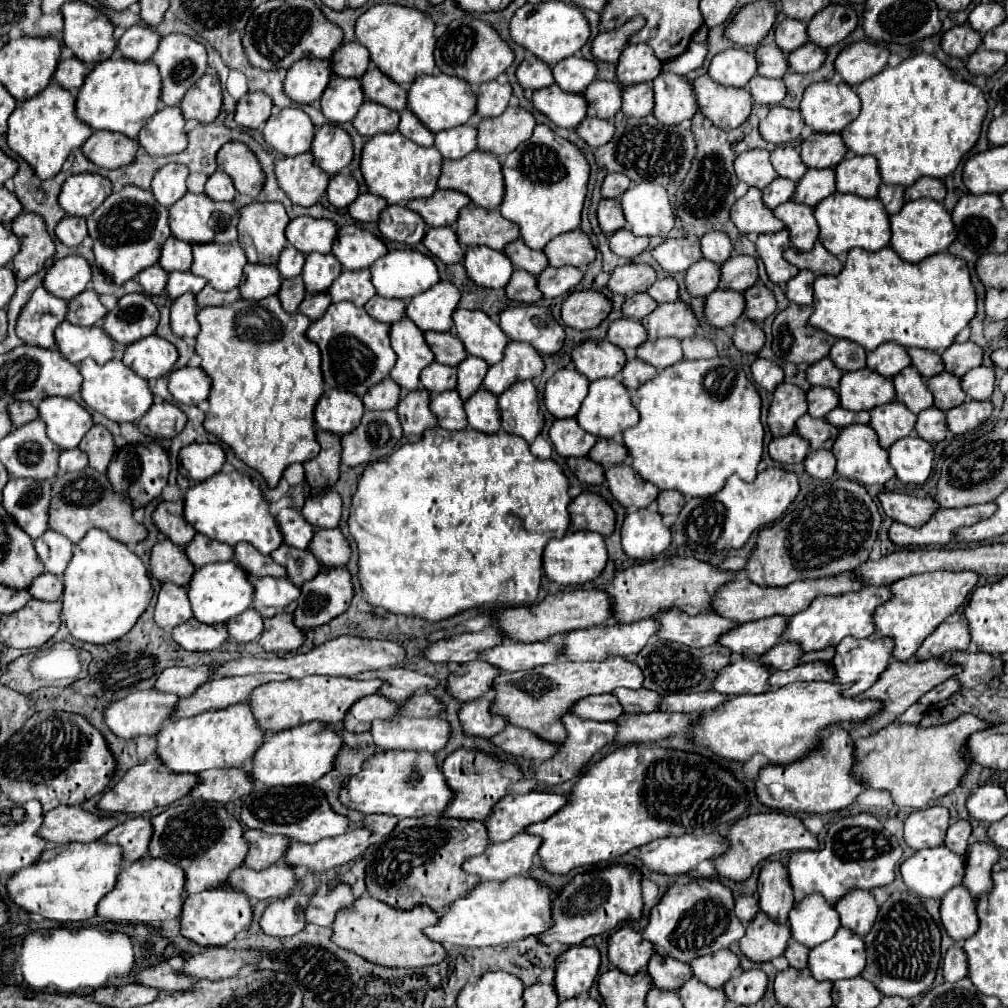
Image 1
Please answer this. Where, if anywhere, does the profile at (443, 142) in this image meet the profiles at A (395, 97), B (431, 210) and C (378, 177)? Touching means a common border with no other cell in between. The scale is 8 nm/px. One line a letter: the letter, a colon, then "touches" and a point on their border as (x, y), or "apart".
A: apart
B: apart
C: touches (439, 151)

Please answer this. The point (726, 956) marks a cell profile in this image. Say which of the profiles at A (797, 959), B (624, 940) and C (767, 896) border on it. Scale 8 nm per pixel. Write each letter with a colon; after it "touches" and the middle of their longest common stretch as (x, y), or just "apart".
A: apart
B: apart
C: apart

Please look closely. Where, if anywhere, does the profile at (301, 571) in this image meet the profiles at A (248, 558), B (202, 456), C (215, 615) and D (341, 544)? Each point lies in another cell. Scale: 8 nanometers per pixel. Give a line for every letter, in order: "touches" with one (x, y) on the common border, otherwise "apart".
A: touches (279, 564)
B: apart
C: apart
D: touches (315, 556)

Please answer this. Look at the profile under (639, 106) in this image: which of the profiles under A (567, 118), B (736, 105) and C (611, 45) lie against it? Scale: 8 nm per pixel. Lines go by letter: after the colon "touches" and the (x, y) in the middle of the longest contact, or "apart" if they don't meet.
A: apart
B: apart
C: apart

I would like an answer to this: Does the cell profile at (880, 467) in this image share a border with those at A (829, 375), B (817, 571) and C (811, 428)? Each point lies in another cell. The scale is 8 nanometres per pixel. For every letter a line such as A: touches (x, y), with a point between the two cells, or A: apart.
A: apart
B: touches (853, 480)
C: touches (835, 439)

